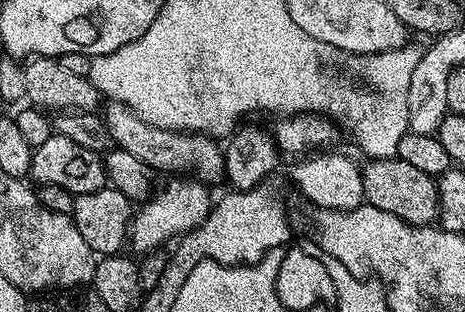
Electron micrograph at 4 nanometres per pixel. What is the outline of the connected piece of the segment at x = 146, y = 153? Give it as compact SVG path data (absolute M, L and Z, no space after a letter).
M107 101L105 103L104 121L110 141L117 149L124 152L132 152L136 160L144 160L151 171L172 170L177 175L190 175L203 184L210 182L222 182L224 178L224 150L221 145L217 146L206 132L183 132L181 130L165 130L156 128L140 116L136 116L124 104Z

